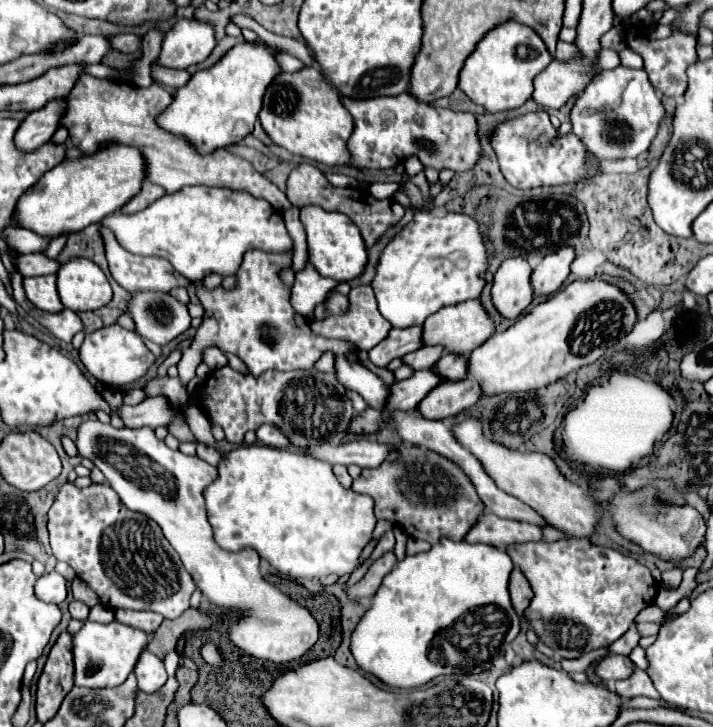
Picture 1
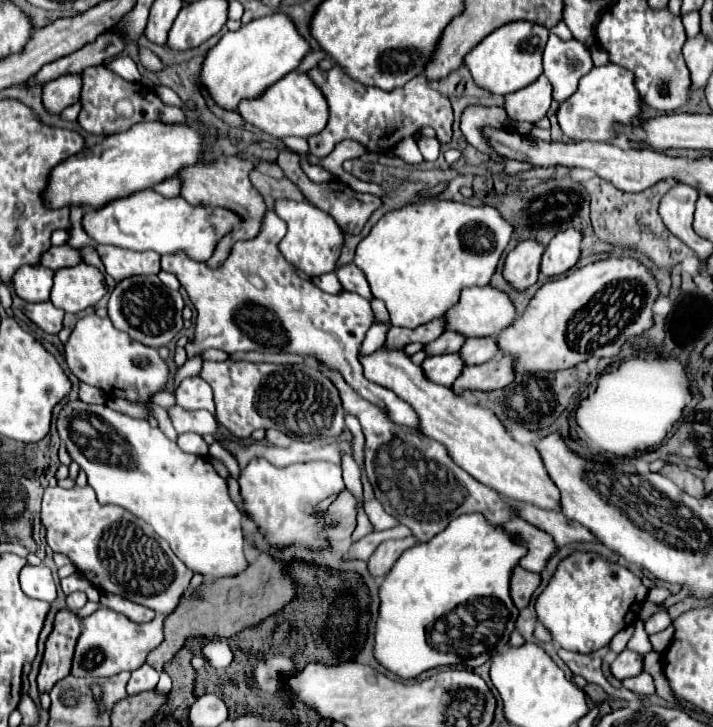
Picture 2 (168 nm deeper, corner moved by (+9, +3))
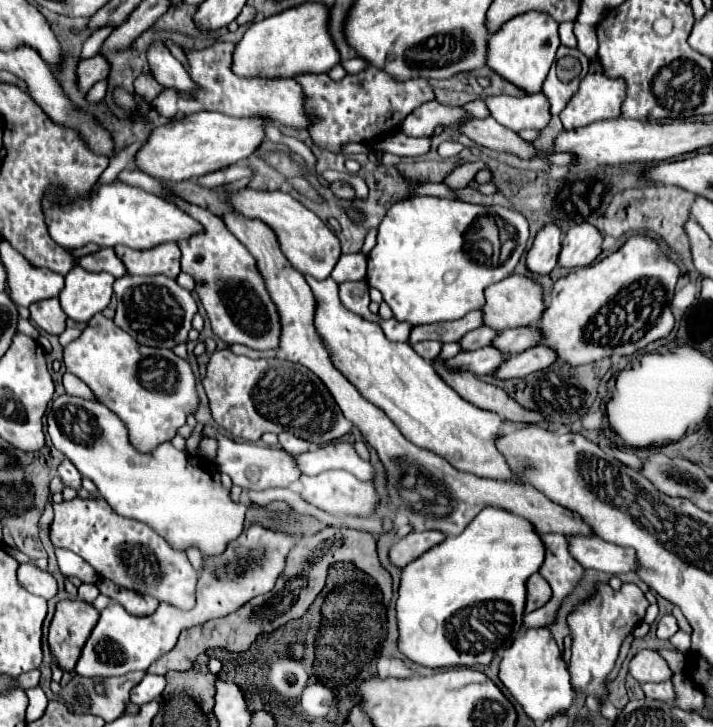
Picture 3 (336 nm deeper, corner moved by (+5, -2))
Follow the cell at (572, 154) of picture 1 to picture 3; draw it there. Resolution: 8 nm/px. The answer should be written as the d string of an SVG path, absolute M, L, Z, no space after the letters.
M437 100L427 102L419 108L415 108L401 124L401 130L407 136L431 136L433 130L437 126L443 126L445 122L453 122L453 124L463 124L465 120L469 120L469 112L465 112L463 108L445 108L441 106Z

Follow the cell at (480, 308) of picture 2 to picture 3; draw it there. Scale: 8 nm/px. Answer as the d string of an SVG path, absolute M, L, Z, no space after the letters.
M509 276L497 284L487 286L485 290L485 304L481 308L483 312L483 326L493 328L495 332L503 332L509 328L521 328L521 326L533 326L545 310L545 302L541 298L541 286L525 276Z

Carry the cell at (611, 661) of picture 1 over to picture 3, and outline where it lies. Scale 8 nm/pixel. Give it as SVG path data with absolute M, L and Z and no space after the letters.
M641 650L629 662L629 674L637 682L665 682L671 680L673 672L667 662L655 650Z

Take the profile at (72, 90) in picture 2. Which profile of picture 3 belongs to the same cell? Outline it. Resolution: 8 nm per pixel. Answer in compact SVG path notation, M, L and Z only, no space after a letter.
M103 56L81 60L77 64L77 86L81 92L87 92L93 84L97 84L99 80L105 80L107 74L109 74L109 64Z

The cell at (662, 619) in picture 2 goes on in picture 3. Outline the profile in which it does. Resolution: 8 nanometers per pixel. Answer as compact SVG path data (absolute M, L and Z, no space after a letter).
M671 614L663 616L663 618L657 622L657 638L667 640L667 638L671 638L677 630L679 630L679 628L677 628L677 620L675 620Z

